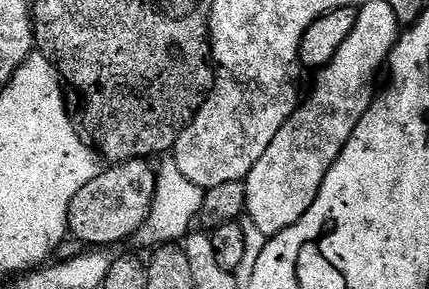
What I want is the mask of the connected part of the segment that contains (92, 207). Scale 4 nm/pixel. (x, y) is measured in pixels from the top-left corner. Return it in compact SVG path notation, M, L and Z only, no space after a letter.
M148 160L122 161L106 168L75 199L69 208L69 233L82 246L109 247L128 237L136 238L153 211L153 200L157 194L158 170Z

